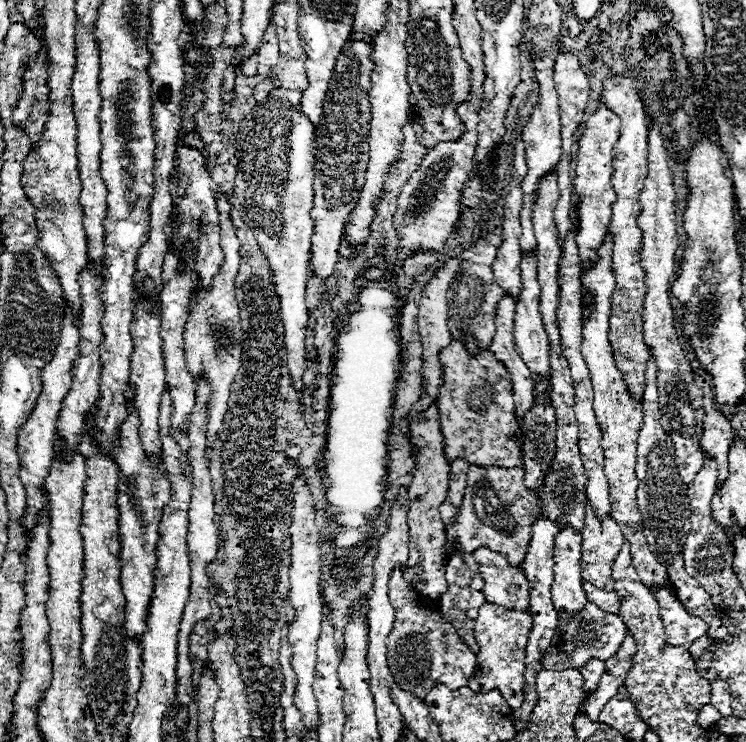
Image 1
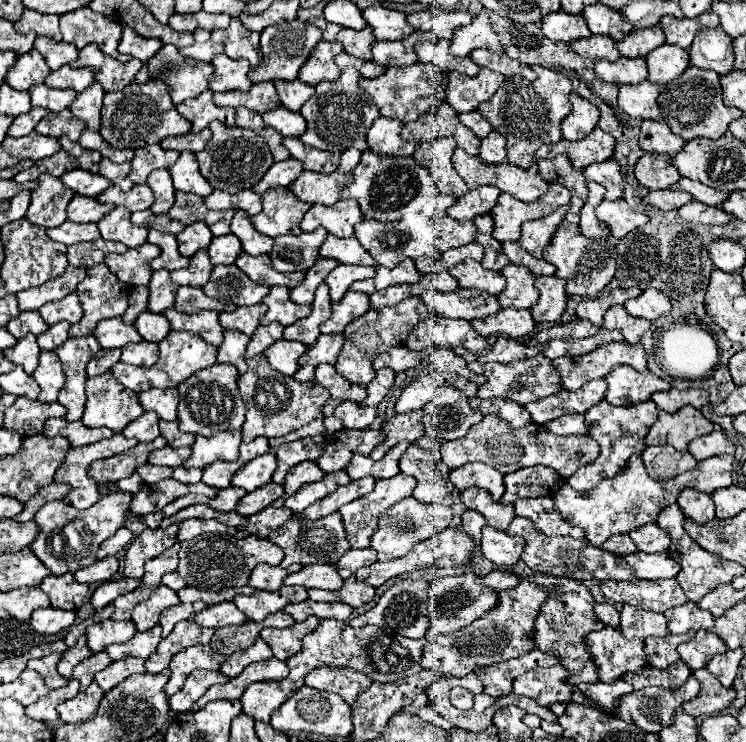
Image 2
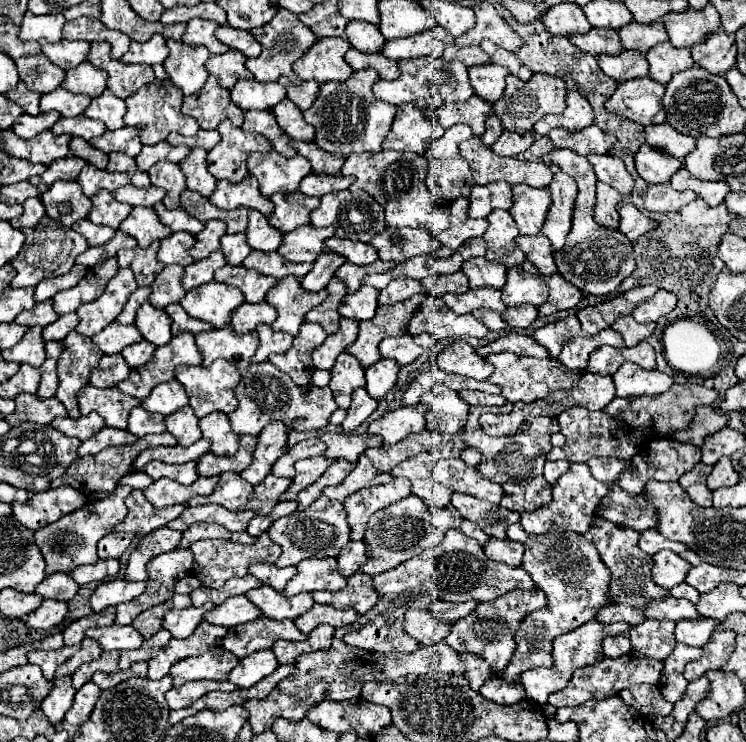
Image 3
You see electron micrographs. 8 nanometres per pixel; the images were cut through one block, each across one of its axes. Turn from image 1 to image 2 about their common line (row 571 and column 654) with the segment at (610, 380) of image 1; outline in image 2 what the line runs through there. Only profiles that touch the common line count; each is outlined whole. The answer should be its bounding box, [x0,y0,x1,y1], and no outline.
[644,632,696,668]

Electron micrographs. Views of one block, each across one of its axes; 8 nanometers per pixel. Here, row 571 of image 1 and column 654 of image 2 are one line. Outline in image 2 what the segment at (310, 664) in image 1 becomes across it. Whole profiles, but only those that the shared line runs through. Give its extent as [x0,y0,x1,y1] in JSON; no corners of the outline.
[624,290,672,320]

